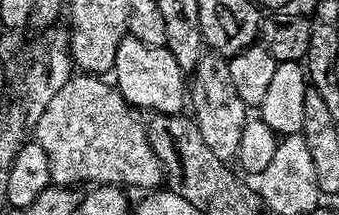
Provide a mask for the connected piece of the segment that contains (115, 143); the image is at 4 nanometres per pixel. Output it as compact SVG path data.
M86 72L76 73L65 84L65 88L61 88L61 92L57 92L57 96L53 96L53 100L49 100L49 108L45 108L45 112L41 112L41 116L35 122L33 127L33 138L41 144L41 148L45 148L45 156L49 156L49 172L51 173L52 183L56 186L69 186L72 188L82 187L82 182L91 182L87 184L98 184L101 186L122 186L124 188L132 188L136 186L137 189L143 190L139 192L151 192L156 188L162 187L165 182L165 175L163 173L163 165L157 155L155 155L154 148L149 144L147 139L147 127L141 121L140 115L125 101L121 96L121 92L115 89L110 81L104 80L102 77L88 74Z

